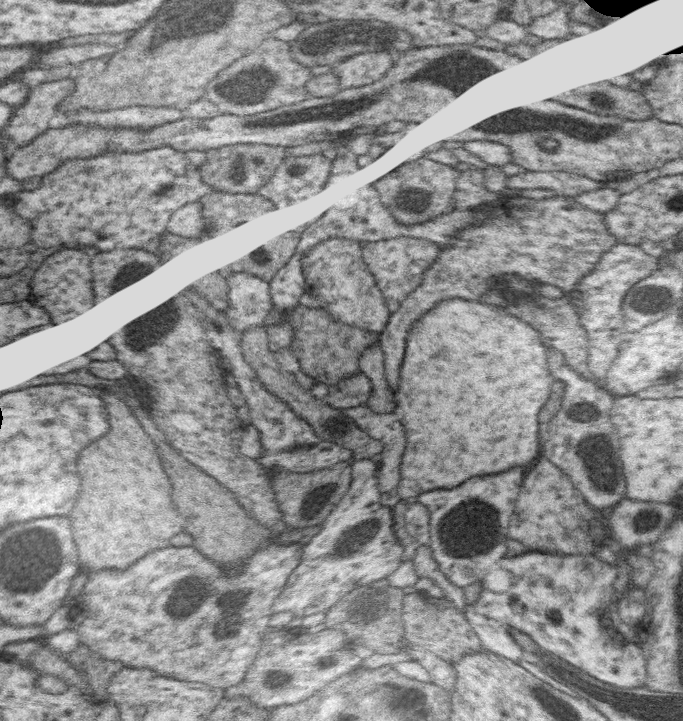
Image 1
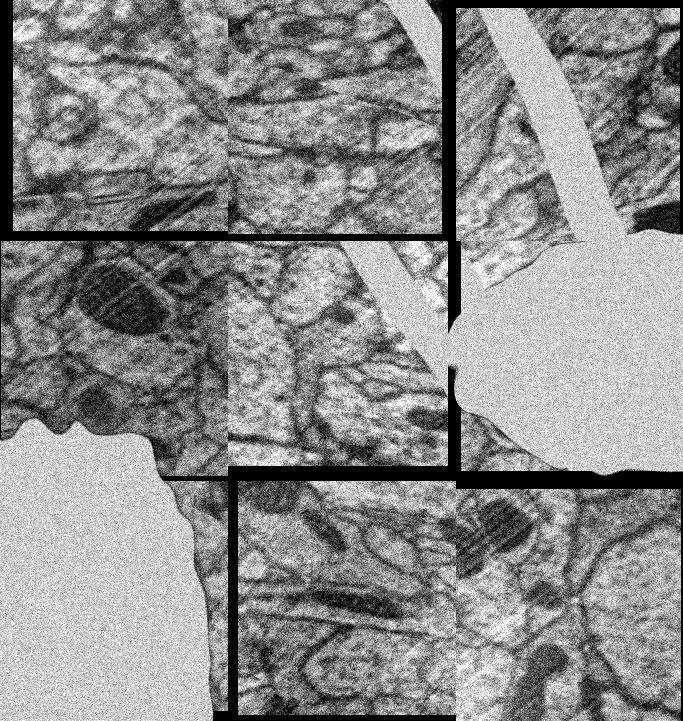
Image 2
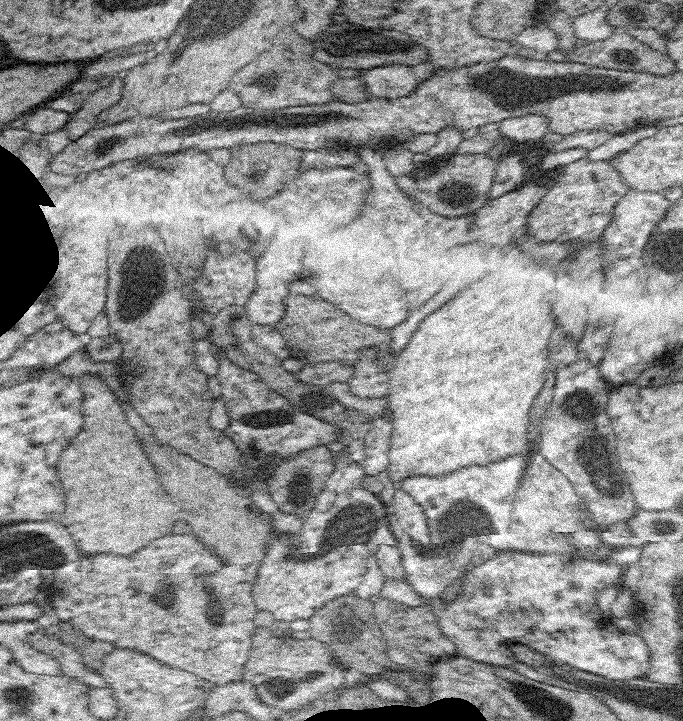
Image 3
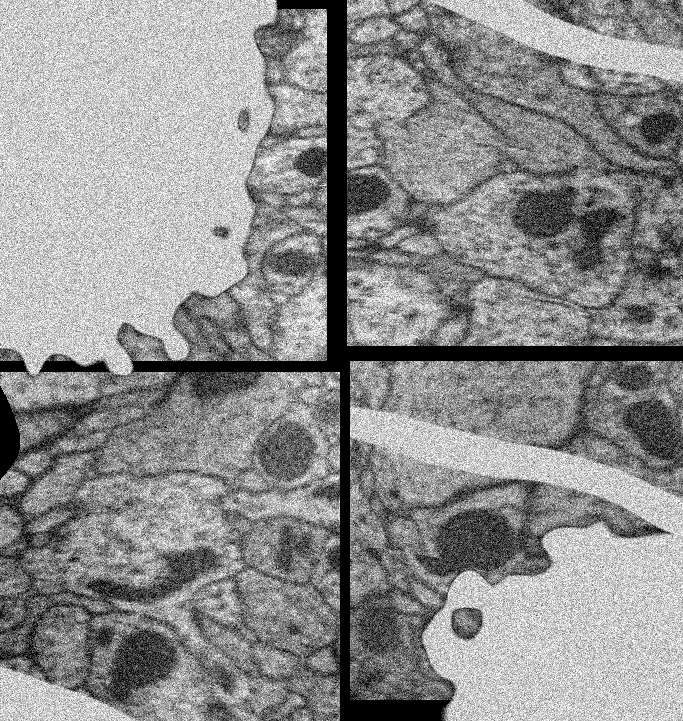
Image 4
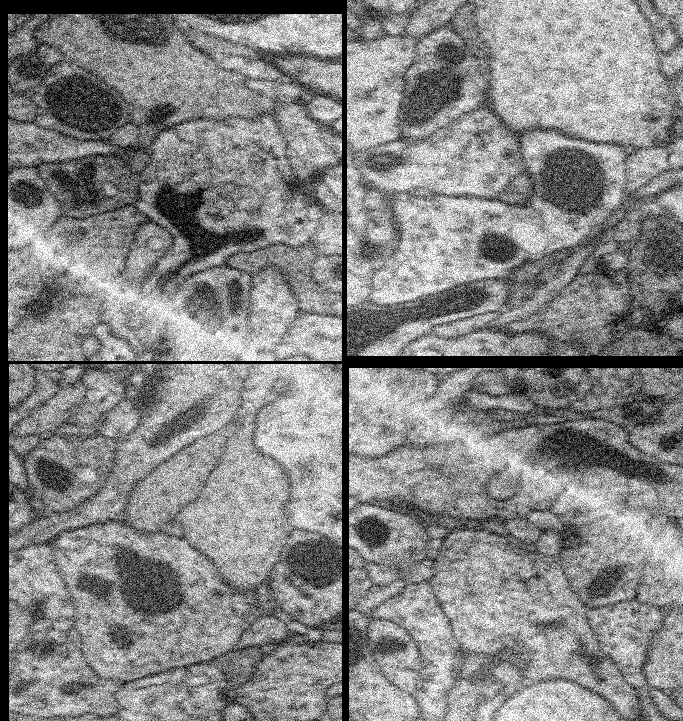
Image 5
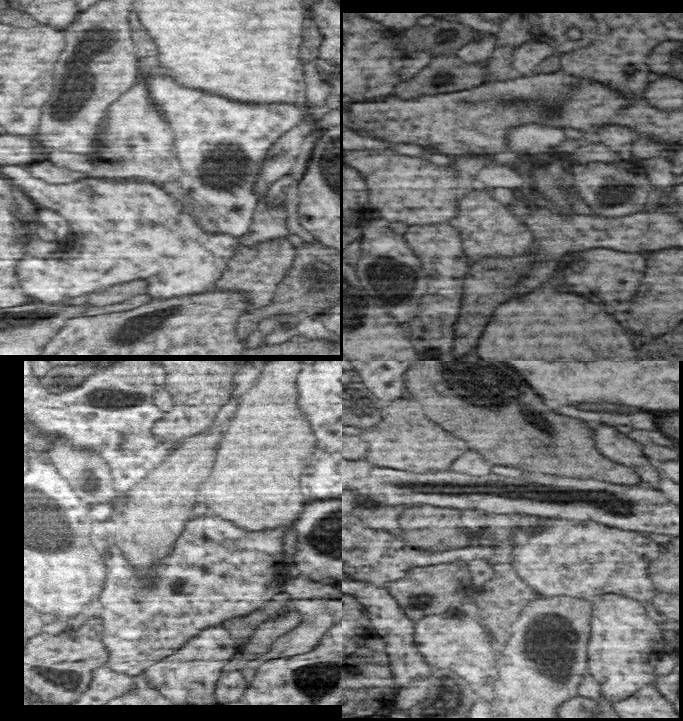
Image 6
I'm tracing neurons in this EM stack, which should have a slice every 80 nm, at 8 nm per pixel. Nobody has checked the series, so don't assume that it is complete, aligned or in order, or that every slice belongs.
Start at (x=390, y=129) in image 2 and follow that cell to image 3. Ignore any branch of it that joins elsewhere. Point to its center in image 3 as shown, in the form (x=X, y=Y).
(x=529, y=128)

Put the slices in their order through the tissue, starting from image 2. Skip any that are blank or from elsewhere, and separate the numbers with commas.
2, 6, 3, 1, 4, 5

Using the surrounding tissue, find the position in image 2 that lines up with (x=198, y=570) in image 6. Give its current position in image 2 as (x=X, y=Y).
(x=514, y=132)

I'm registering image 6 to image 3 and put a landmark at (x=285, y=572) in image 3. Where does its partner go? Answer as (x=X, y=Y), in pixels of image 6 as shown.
(x=64, y=559)

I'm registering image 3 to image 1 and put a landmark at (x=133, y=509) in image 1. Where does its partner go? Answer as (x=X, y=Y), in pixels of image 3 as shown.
(x=126, y=506)

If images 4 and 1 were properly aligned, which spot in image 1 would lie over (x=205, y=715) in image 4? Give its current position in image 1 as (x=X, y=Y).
(x=210, y=368)

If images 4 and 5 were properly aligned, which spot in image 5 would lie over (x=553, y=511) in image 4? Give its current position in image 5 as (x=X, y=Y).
(x=502, y=156)

